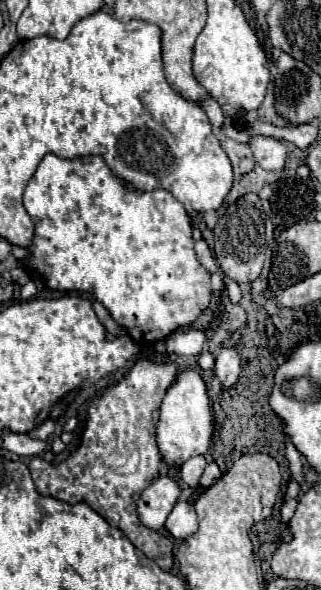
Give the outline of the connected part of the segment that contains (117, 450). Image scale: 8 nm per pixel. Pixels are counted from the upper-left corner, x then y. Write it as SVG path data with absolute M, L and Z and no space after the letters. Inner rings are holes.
M139 360L123 380L109 384L99 398L89 402L81 446L65 462L53 468L49 462L35 462L35 458L29 462L35 490L41 496L51 496L67 504L85 502L113 528L119 528L137 550L155 560L163 570L173 568L171 540L161 532L147 530L137 518L135 504L139 494L159 476L161 456L155 442L155 428L161 402L179 372L181 366L177 362L157 364Z

